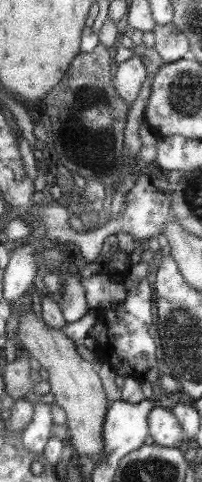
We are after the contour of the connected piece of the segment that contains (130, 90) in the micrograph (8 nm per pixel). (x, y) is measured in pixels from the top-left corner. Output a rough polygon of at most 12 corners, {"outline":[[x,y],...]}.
{"outline":[[135,55],[115,64],[114,85],[129,109],[146,81]]}

